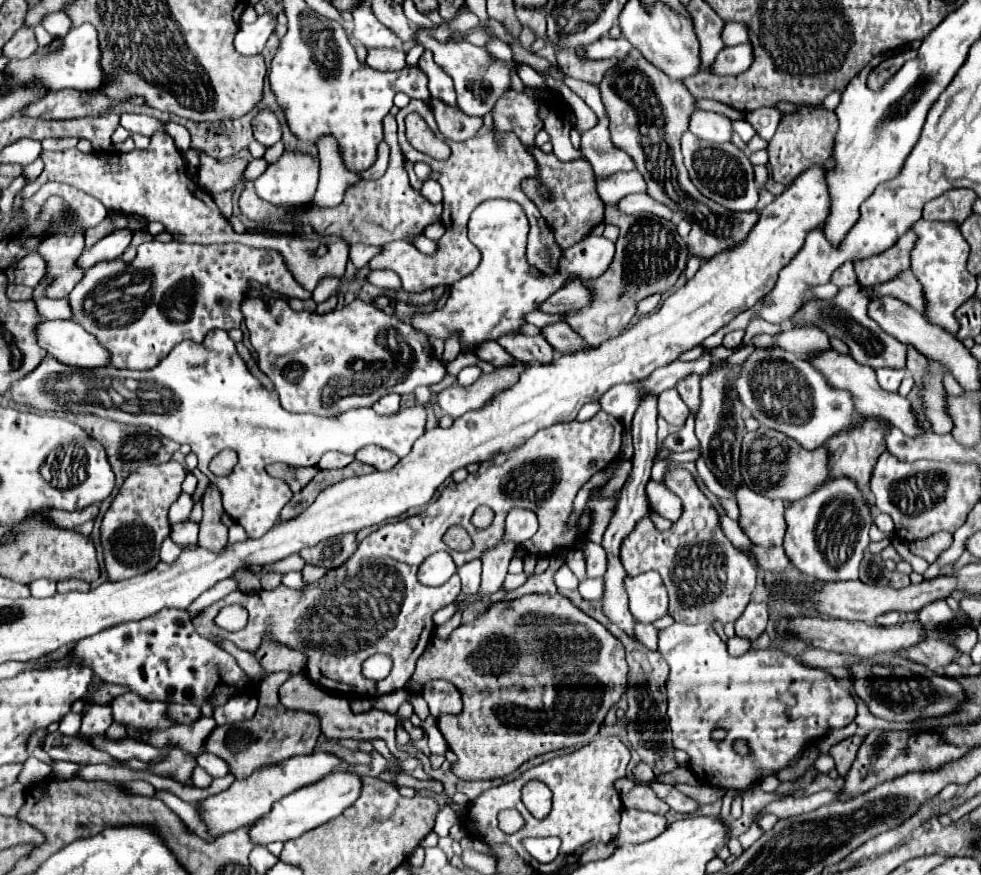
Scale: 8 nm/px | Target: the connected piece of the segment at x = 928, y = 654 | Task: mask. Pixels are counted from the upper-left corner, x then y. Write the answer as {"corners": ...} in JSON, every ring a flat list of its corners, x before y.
{"corners":[[928,637,928,641,920,641,920,645,912,645,912,649,902,649,896,655,916,661,916,663,924,665,926,669,940,671,944,665,948,665,960,653,954,647,950,647,948,643]]}

